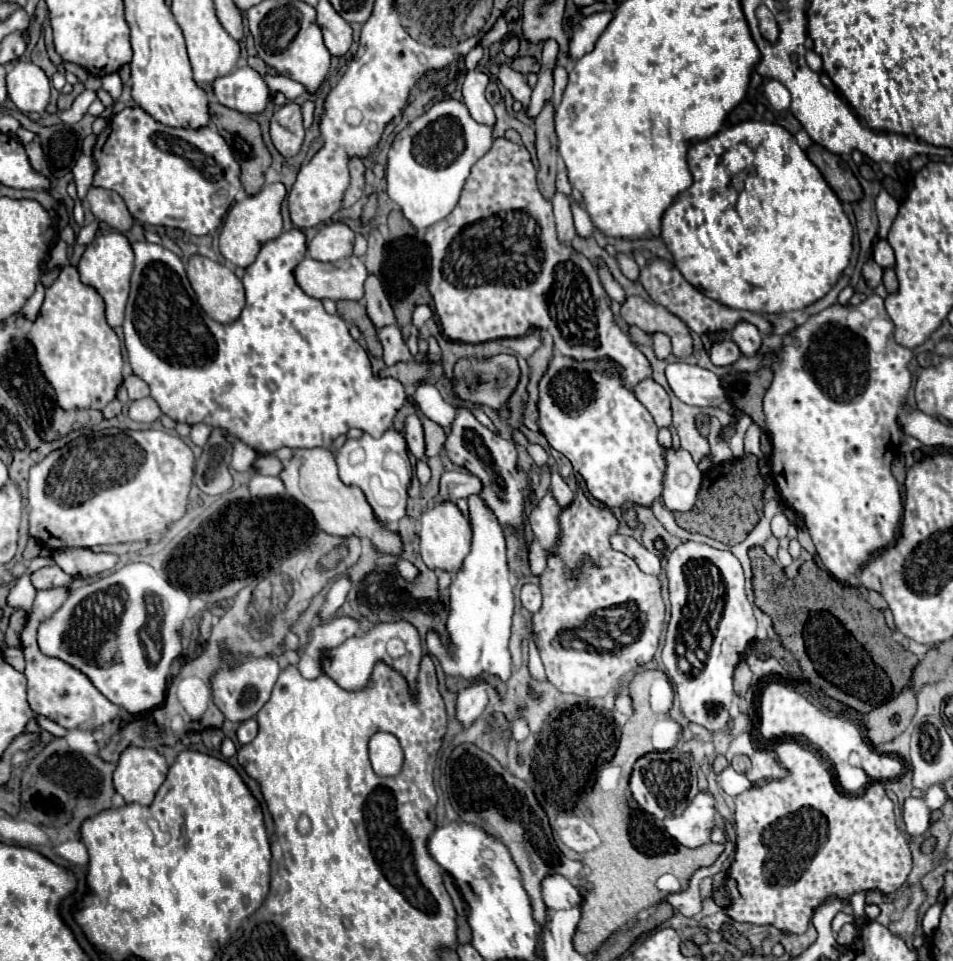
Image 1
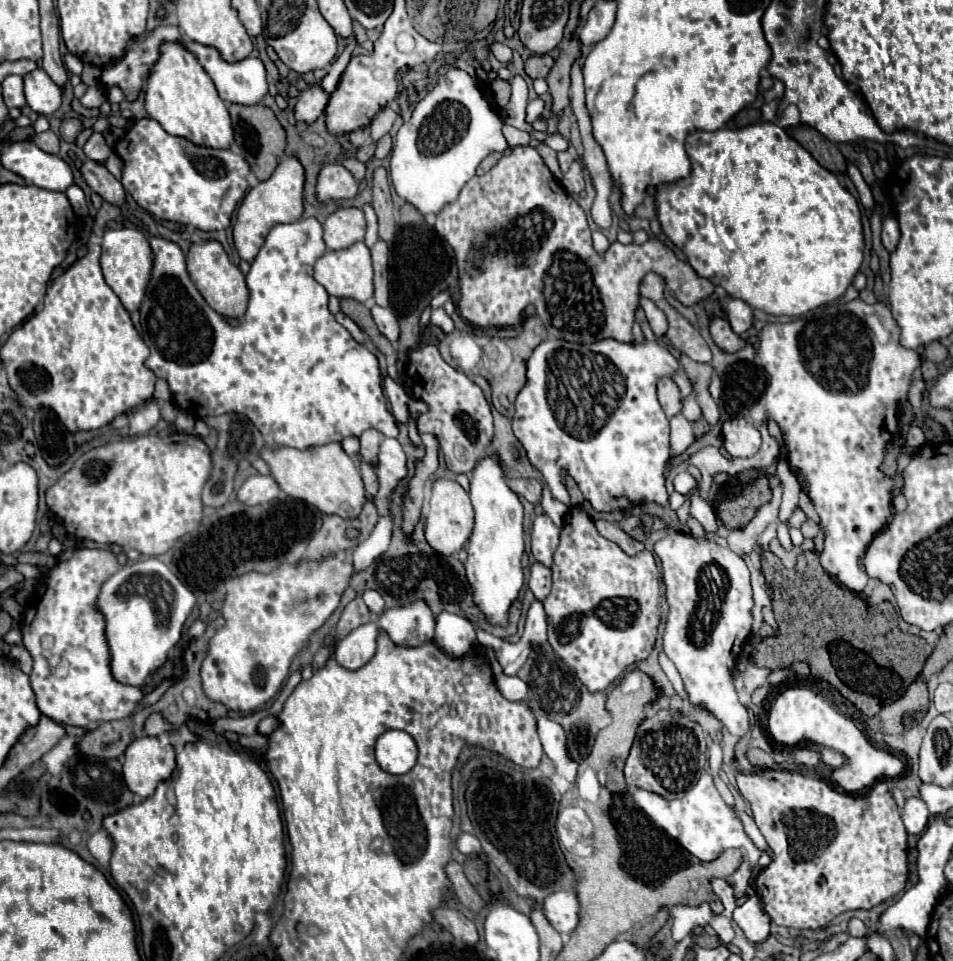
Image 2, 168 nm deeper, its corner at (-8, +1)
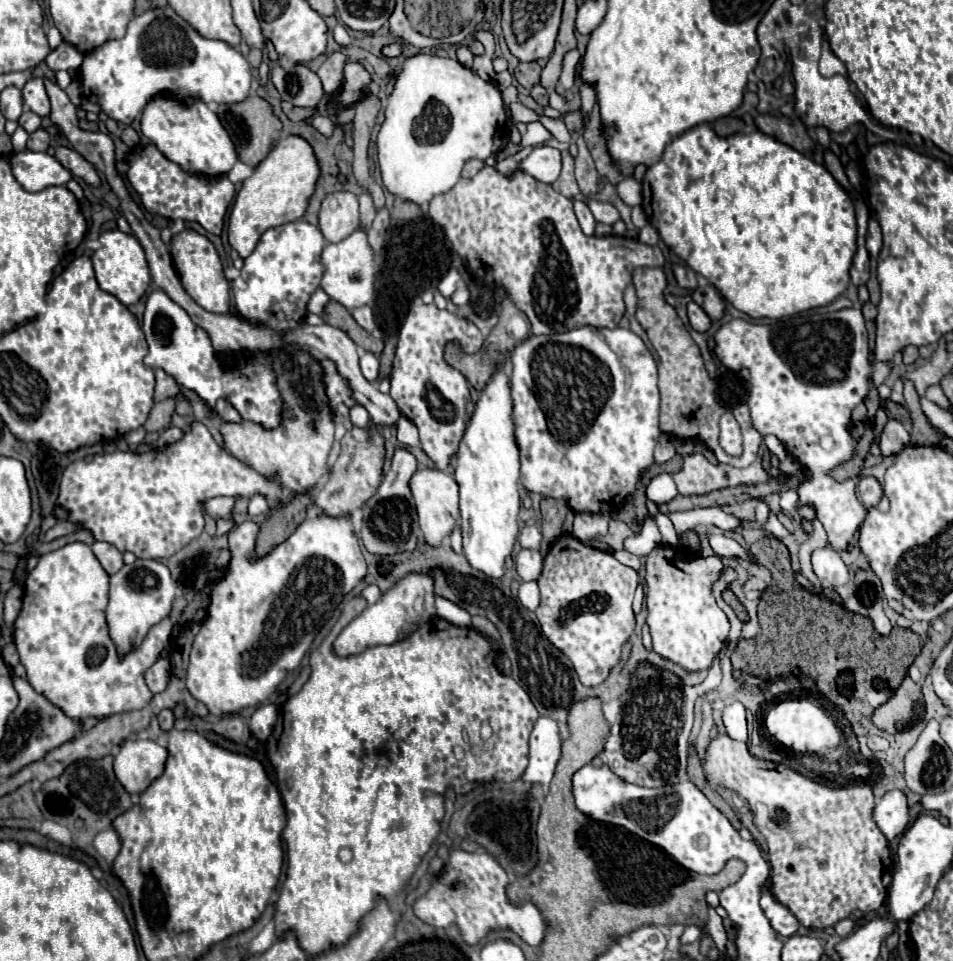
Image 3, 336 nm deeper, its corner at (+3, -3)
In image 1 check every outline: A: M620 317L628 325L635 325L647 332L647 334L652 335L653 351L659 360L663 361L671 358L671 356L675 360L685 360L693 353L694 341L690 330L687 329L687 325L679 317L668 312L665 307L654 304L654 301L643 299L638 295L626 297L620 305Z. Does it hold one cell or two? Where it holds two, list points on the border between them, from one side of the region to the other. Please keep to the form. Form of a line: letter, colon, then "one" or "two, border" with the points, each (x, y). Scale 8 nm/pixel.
A: two, border (652, 335), (656, 331), (662, 332), (670, 341), (672, 355)

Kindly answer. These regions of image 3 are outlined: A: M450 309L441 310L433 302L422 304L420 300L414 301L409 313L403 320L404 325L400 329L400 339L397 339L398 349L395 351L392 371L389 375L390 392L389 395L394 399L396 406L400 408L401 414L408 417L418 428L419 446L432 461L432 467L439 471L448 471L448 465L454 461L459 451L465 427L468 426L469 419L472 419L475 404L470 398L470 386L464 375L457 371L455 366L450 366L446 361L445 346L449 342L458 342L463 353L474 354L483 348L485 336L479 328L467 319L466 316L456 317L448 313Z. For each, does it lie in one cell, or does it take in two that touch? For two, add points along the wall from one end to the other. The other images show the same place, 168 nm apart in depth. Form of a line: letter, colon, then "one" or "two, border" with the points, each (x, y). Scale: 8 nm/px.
A: one

